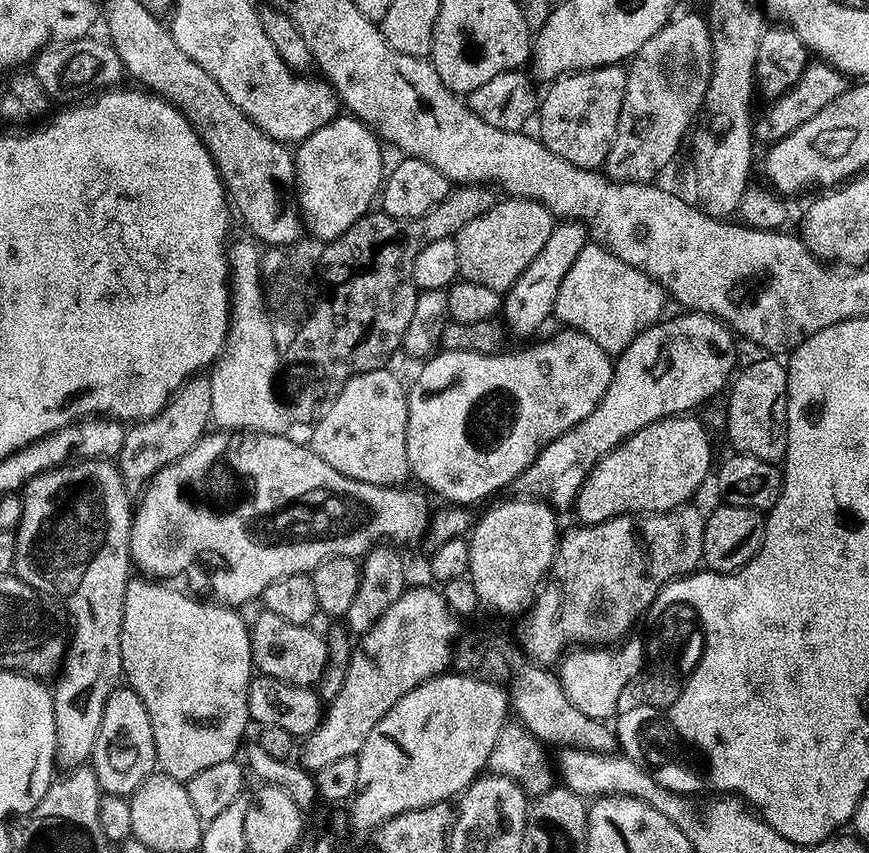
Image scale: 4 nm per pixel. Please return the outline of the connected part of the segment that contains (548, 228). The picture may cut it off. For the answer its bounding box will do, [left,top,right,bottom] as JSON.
[454,198,555,292]

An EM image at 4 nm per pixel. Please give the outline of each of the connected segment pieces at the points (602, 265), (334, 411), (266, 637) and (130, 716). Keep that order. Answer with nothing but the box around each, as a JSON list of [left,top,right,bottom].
[[554,242,666,358],[310,370,410,482],[250,610,329,688],[90,688,157,798]]

